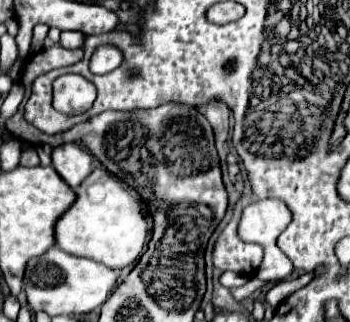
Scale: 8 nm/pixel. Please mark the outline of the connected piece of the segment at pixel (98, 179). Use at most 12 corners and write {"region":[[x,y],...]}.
{"region":[[105,168],[75,192],[57,246],[113,270],[149,242],[141,198]]}

